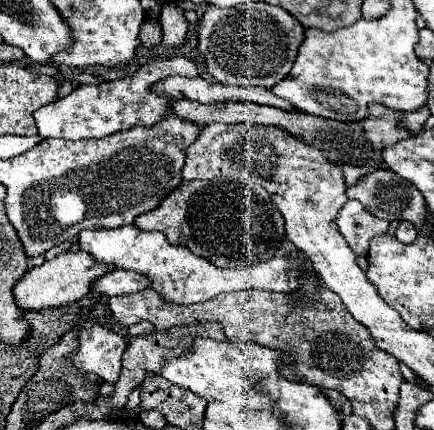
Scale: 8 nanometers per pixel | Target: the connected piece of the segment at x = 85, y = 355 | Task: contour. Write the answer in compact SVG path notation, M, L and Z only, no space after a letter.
M86 320L80 330L80 348L74 356L74 366L86 372L96 372L102 380L114 384L122 370L122 352L126 342L116 332Z

